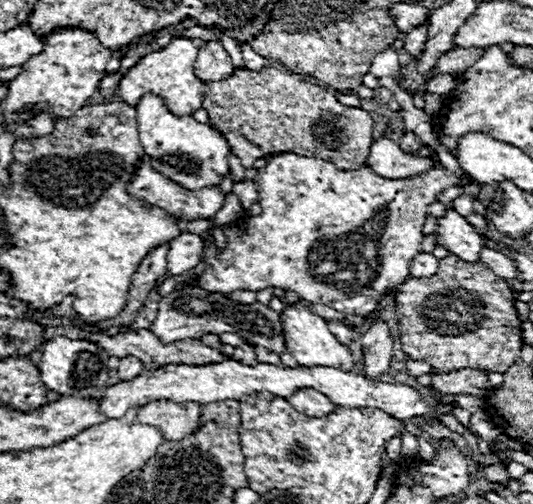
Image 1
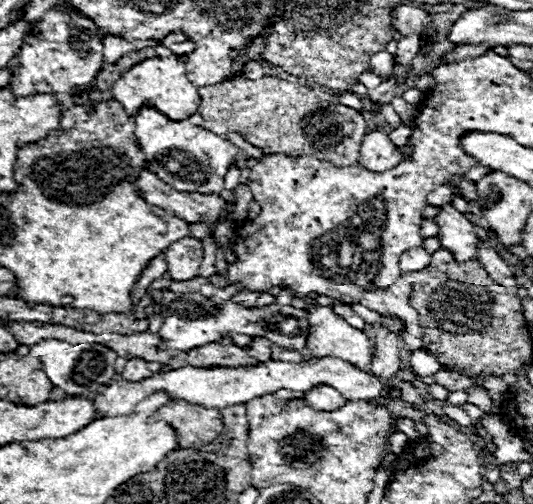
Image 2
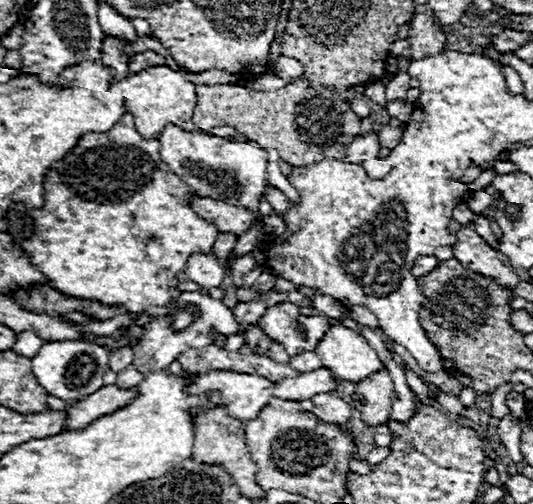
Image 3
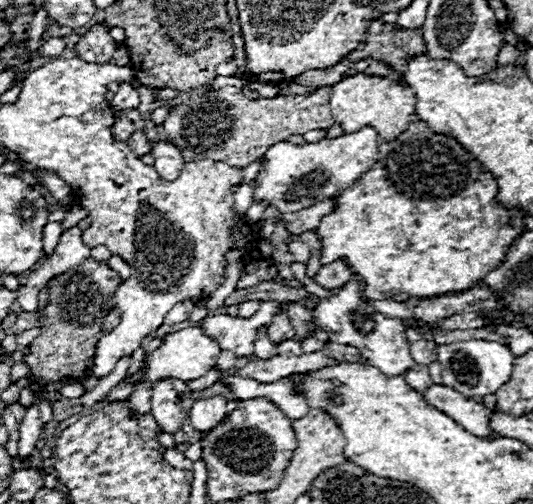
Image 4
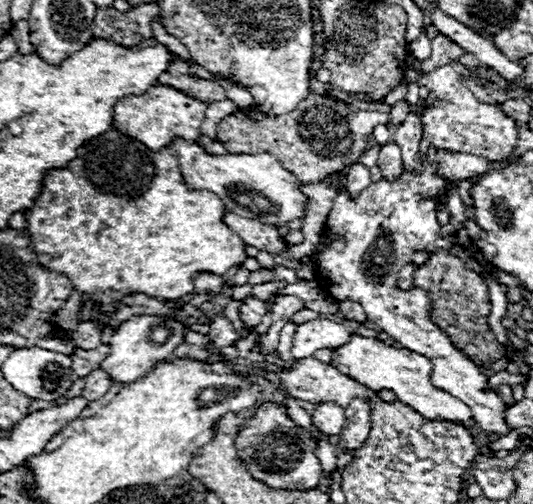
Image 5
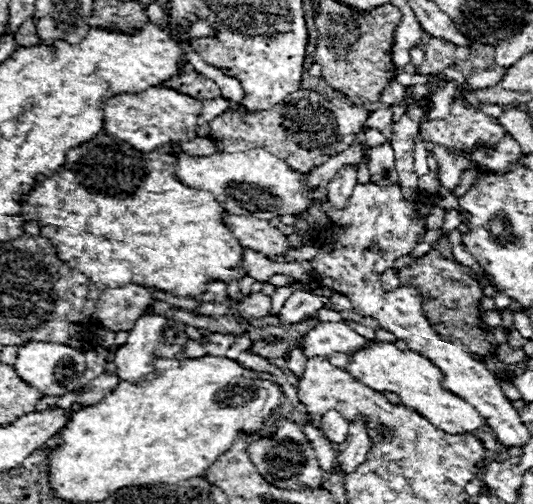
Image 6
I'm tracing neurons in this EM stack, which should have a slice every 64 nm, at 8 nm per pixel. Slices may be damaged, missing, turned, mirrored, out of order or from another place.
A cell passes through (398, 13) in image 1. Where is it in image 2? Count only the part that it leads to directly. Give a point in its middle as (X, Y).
(410, 21)

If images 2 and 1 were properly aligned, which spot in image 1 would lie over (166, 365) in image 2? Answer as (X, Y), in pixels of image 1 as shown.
(154, 362)

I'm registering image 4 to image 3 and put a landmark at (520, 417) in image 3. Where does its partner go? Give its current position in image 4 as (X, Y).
(20, 415)

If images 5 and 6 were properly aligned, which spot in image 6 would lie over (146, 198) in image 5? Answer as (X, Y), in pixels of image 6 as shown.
(133, 198)

